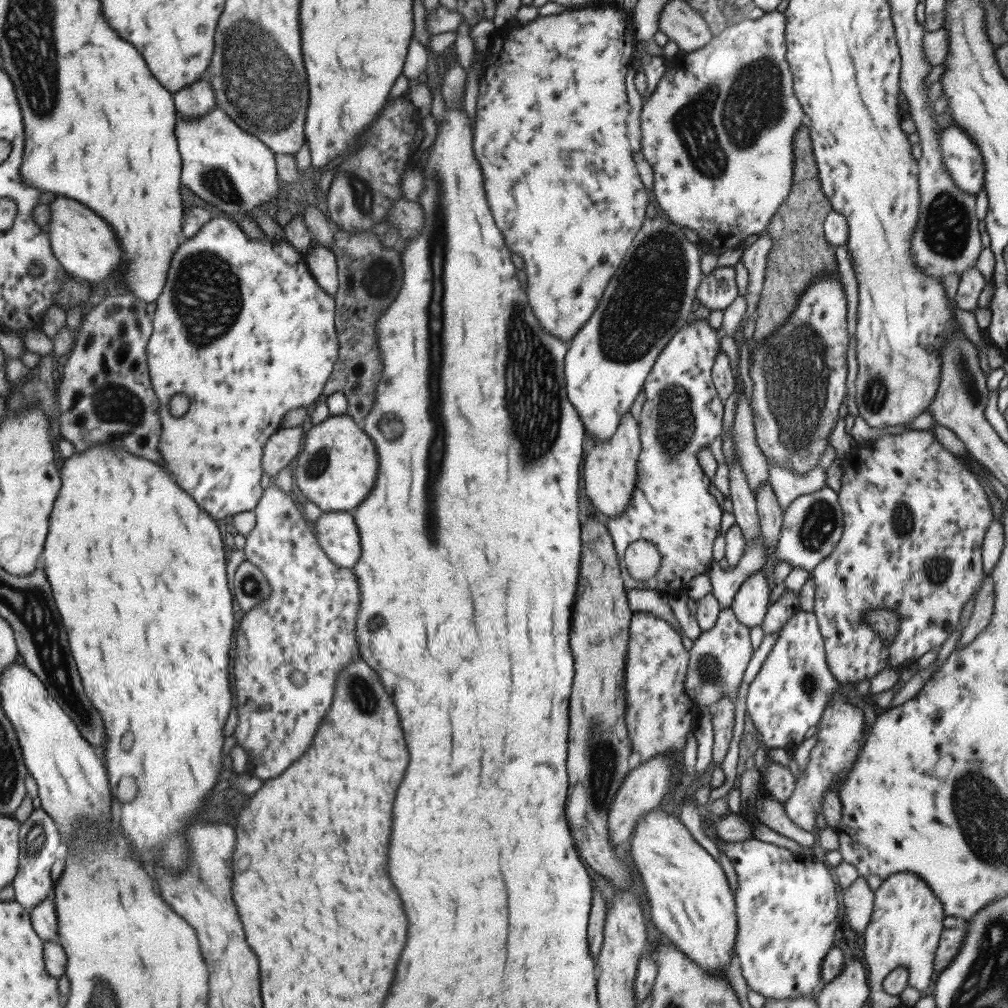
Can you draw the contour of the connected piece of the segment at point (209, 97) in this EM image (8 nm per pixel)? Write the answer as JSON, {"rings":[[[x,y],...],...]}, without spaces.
{"rings":[[[201,78],[173,94],[174,108],[182,119],[194,119],[208,113],[215,104],[210,84]]]}

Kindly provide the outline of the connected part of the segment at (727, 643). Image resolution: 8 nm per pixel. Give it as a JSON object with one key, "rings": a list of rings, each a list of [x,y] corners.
{"rings":[[[730,608],[720,609],[715,624],[705,632],[700,631],[699,637],[692,642],[687,652],[687,671],[684,678],[687,698],[697,707],[710,709],[722,696],[735,703],[737,688],[753,652],[749,629],[735,618]]]}

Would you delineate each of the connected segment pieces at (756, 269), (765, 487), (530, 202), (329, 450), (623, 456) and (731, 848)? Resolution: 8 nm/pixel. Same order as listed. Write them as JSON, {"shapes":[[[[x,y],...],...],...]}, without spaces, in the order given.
{"shapes":[[[[765,234],[757,237],[750,246],[742,250],[740,261],[747,269],[748,281],[745,287],[744,318],[753,318],[756,312],[756,305],[762,290],[762,282],[764,281],[766,272],[766,258],[771,248],[771,239]]],[[[768,480],[762,482],[762,486],[756,490],[754,501],[756,502],[756,513],[760,524],[760,536],[762,536],[762,542],[766,546],[764,565],[761,571],[766,577],[768,587],[772,589],[776,584],[770,576],[772,576],[772,570],[778,562],[777,559],[774,559],[774,552],[781,530],[782,510],[778,507],[777,499]]],[[[575,7],[558,14],[537,15],[526,25],[509,23],[496,29],[491,36],[489,50],[481,61],[478,75],[478,94],[475,103],[475,119],[472,130],[472,151],[479,164],[483,177],[483,191],[495,226],[504,236],[504,243],[511,252],[521,256],[527,285],[523,286],[525,298],[533,311],[539,326],[561,341],[569,340],[594,312],[609,279],[619,266],[631,241],[645,220],[645,208],[651,201],[649,194],[635,170],[631,147],[627,141],[625,118],[629,104],[625,95],[625,74],[632,63],[635,35],[633,25],[625,20],[622,12],[617,14],[613,8]]],[[[346,413],[329,415],[315,425],[306,425],[301,447],[295,457],[295,486],[322,512],[355,508],[373,488],[378,470],[377,455],[371,439]]],[[[629,411],[619,419],[617,430],[608,441],[593,441],[589,449],[585,450],[581,476],[583,488],[590,503],[604,519],[619,517],[630,501],[630,494],[634,489],[636,479],[636,462],[640,451],[638,426]]],[[[753,836],[741,842],[731,843],[715,839],[714,843],[719,852],[728,856],[737,877],[734,892],[734,952],[738,956],[746,986],[765,999],[783,1001],[801,996],[815,999],[813,987],[820,979],[820,962],[827,951],[833,948],[833,932],[837,928],[836,884],[833,874],[820,860],[802,856],[775,844],[761,842]]]]}

